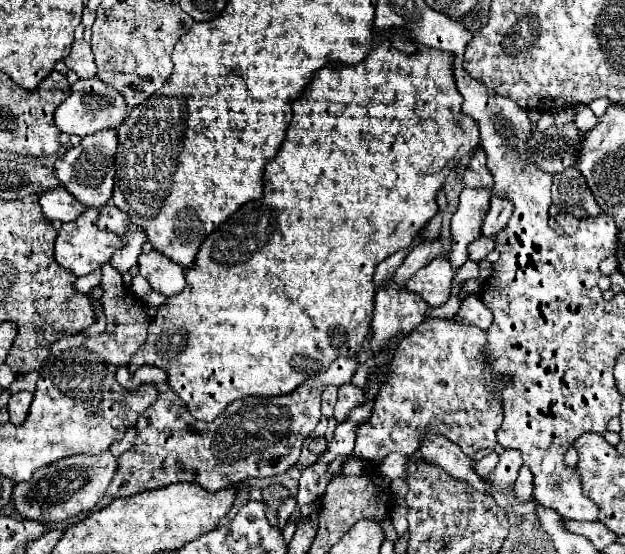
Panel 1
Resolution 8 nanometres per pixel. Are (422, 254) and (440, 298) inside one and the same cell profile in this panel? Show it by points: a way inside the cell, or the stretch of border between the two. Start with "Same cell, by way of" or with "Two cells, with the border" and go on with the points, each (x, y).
Two cells, with the border (406, 287), (408, 280), (418, 270), (427, 266), (434, 258), (444, 256)

